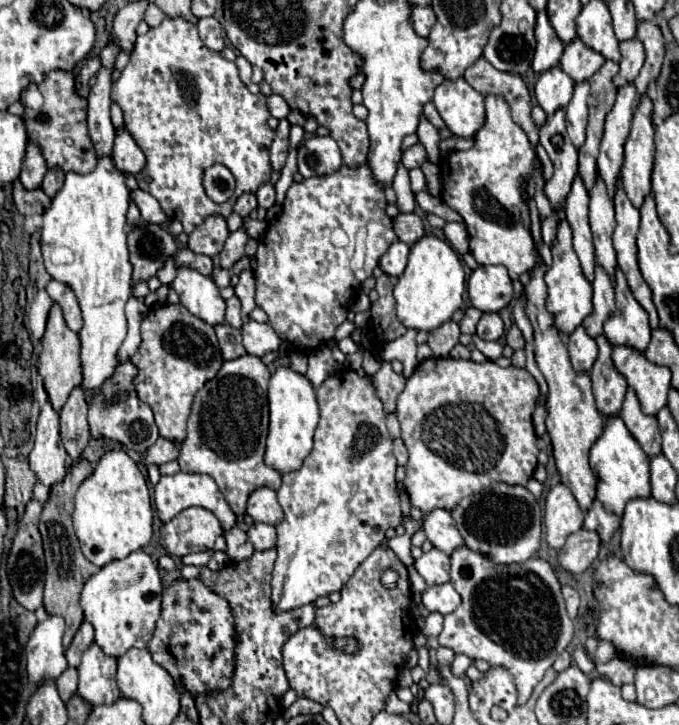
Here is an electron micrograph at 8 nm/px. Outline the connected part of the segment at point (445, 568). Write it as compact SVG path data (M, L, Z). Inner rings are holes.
M437 548L421 554L421 558L415 560L415 568L429 586L449 582L449 556Z

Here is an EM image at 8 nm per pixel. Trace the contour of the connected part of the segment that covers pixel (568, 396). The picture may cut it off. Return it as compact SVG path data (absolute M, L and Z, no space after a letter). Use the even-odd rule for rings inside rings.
M537 260L531 280L525 286L527 316L535 330L535 360L549 386L549 396L547 396L549 416L545 424L547 424L547 434L553 444L553 458L561 474L561 482L573 492L579 508L587 512L587 508L591 508L591 500L595 500L595 484L597 484L595 474L591 472L591 466L589 466L587 452L591 450L591 444L599 440L599 432L603 432L605 418L599 414L595 406L589 374L573 372L569 356L567 356L567 348L563 346L559 332L553 328L553 318L545 310L545 282L543 282L545 270L547 266L541 264L541 260Z

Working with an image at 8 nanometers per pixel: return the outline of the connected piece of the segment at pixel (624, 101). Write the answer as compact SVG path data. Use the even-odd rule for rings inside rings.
M627 84L619 88L615 106L605 120L605 136L601 140L597 170L607 186L607 194L611 200L617 192L617 182L623 168L623 148L631 130L631 118L633 118L635 106L637 106L635 86Z

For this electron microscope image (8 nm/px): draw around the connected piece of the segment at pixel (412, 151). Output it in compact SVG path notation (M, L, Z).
M415 144L415 146L407 148L407 150L403 150L401 160L403 160L403 164L405 164L409 170L411 170L411 168L417 168L417 166L421 166L423 160L427 160L425 148L423 148L421 144Z

